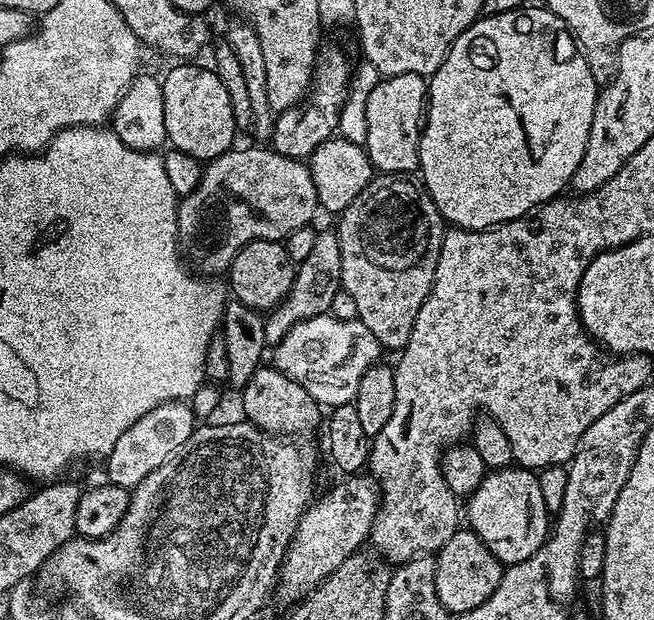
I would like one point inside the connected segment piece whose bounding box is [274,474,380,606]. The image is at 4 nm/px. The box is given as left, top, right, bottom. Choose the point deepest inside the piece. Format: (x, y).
(334, 528)

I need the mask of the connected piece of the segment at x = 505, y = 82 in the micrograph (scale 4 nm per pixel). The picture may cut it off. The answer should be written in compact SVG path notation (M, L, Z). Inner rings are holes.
M544 6L526 8L506 14L481 15L480 19L475 20L456 39L454 46L446 54L442 66L438 66L438 70L428 80L428 107L424 127L420 133L418 176L423 188L428 191L434 206L440 212L441 221L447 222L451 227L481 232L535 212L540 205L557 199L571 185L574 170L578 170L578 162L582 162L586 154L586 142L590 138L590 122L594 122L594 106L598 95L597 73L578 51L575 36L554 13L549 12Z

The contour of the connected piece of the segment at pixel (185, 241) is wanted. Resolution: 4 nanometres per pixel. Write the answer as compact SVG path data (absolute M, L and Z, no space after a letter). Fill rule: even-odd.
M268 146L240 147L233 147L218 158L207 161L200 173L198 186L194 186L191 194L179 201L178 230L183 251L186 256L188 251L187 259L190 264L192 259L193 264L191 267L208 278L227 273L242 246L255 240L283 242L294 230L309 227L320 208L320 198L316 192L312 170L305 161L286 158Z

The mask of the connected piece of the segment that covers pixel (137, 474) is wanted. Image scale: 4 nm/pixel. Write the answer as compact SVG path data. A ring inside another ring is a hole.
M171 400L159 404L154 410L150 410L150 414L140 418L130 430L126 430L126 434L122 434L118 442L114 442L114 450L110 450L106 458L107 483L129 490L137 488L147 476L154 474L154 470L165 467L179 453L197 424L197 417L192 415L191 403Z

